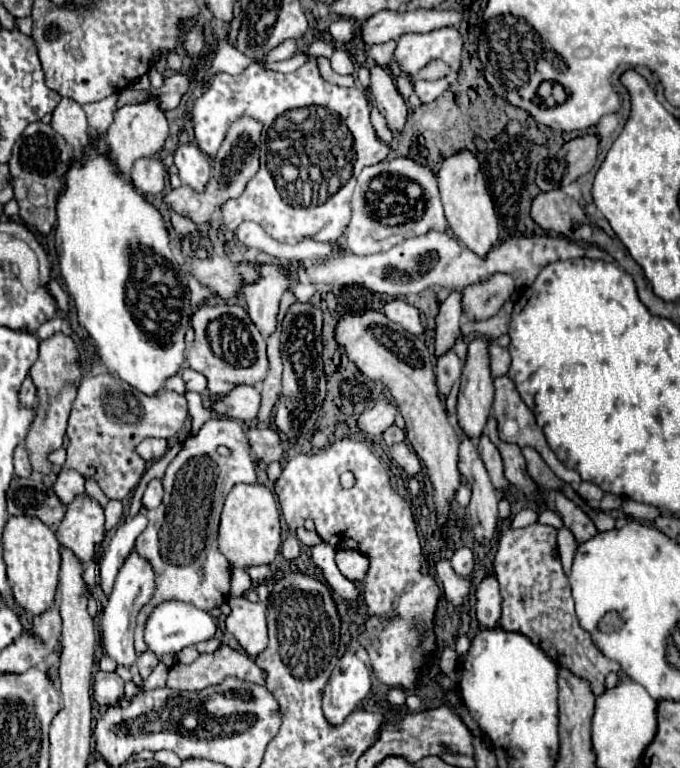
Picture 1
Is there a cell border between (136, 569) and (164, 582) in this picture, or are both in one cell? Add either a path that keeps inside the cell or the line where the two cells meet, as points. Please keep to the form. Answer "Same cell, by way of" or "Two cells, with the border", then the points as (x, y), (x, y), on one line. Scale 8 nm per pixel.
Two cells, with the border (134, 551), (141, 558), (147, 560), (151, 568), (153, 568), (155, 575), (155, 593), (151, 600), (143, 606), (136, 619), (134, 647), (138, 655)

